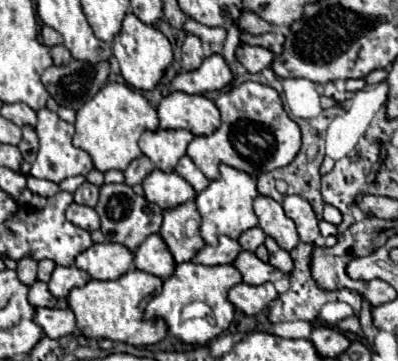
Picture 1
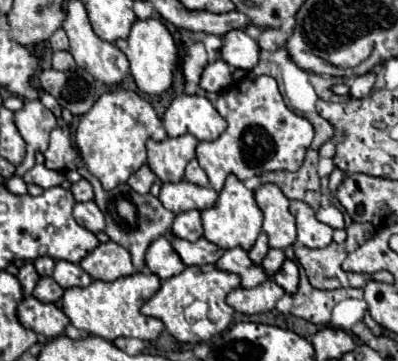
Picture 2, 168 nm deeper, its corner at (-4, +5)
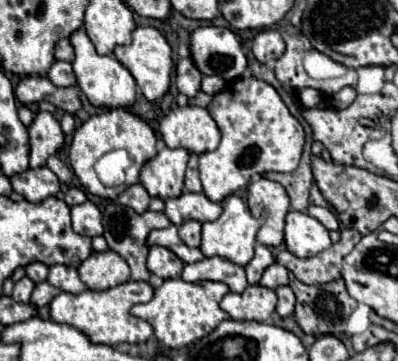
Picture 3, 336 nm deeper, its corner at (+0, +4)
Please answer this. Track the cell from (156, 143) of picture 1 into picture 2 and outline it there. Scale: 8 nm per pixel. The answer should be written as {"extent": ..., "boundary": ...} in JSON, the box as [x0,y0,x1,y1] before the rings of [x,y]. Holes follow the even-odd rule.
{"extent":[147,135,197,183],"boundary":[[[193,135],[169,137],[165,141],[147,141],[147,165],[161,183],[179,183],[187,163],[195,157],[197,139]]]}

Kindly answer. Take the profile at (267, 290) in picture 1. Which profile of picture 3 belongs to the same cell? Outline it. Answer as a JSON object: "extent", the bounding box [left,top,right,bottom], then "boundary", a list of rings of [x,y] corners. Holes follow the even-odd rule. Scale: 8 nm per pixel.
{"extent":[221,284,277,322],"boundary":[[[253,284],[247,286],[241,294],[225,294],[221,300],[221,308],[233,318],[233,320],[255,320],[265,322],[271,318],[277,306],[277,294],[271,288]]]}

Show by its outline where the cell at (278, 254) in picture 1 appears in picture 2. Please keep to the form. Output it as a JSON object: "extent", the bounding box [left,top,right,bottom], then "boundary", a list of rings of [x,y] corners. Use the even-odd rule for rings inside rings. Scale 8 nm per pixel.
{"extent":[273,259,299,295],"boundary":[[[287,259],[283,263],[283,267],[281,267],[281,271],[273,279],[283,287],[283,291],[287,295],[295,295],[297,293],[297,283],[299,283],[299,271],[297,271],[295,261]]]}

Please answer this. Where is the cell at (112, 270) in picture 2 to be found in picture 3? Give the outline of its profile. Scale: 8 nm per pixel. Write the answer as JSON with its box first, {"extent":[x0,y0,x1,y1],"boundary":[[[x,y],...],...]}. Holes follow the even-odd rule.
{"extent":[77,250,131,290],"boundary":[[[113,250],[93,252],[77,270],[91,290],[105,290],[123,284],[131,276],[127,262]]]}

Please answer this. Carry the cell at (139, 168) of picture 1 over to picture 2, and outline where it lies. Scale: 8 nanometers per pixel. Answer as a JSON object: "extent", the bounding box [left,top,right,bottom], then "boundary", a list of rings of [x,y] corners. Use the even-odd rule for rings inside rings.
{"extent":[127,165,155,195],"boundary":[[[143,165],[143,167],[141,167],[135,175],[131,175],[129,181],[127,181],[127,185],[133,187],[133,191],[137,191],[137,193],[141,193],[141,195],[149,193],[149,189],[151,189],[153,183],[155,183],[155,175],[153,175],[153,171],[151,171],[147,165]]]}

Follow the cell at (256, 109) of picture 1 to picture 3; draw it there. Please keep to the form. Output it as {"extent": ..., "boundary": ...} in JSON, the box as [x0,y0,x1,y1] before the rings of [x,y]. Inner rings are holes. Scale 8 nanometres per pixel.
{"extent":[199,74,305,202],"boundary":[[[245,74],[233,82],[229,82],[219,94],[213,96],[211,104],[207,106],[211,118],[217,122],[221,130],[221,144],[213,152],[205,152],[199,156],[199,174],[203,182],[203,192],[209,200],[221,202],[225,196],[245,188],[249,184],[249,178],[255,174],[265,174],[265,172],[293,172],[301,160],[301,152],[305,146],[305,130],[299,124],[295,116],[291,116],[289,108],[277,94],[277,90],[265,82],[257,80],[251,74]]]}

